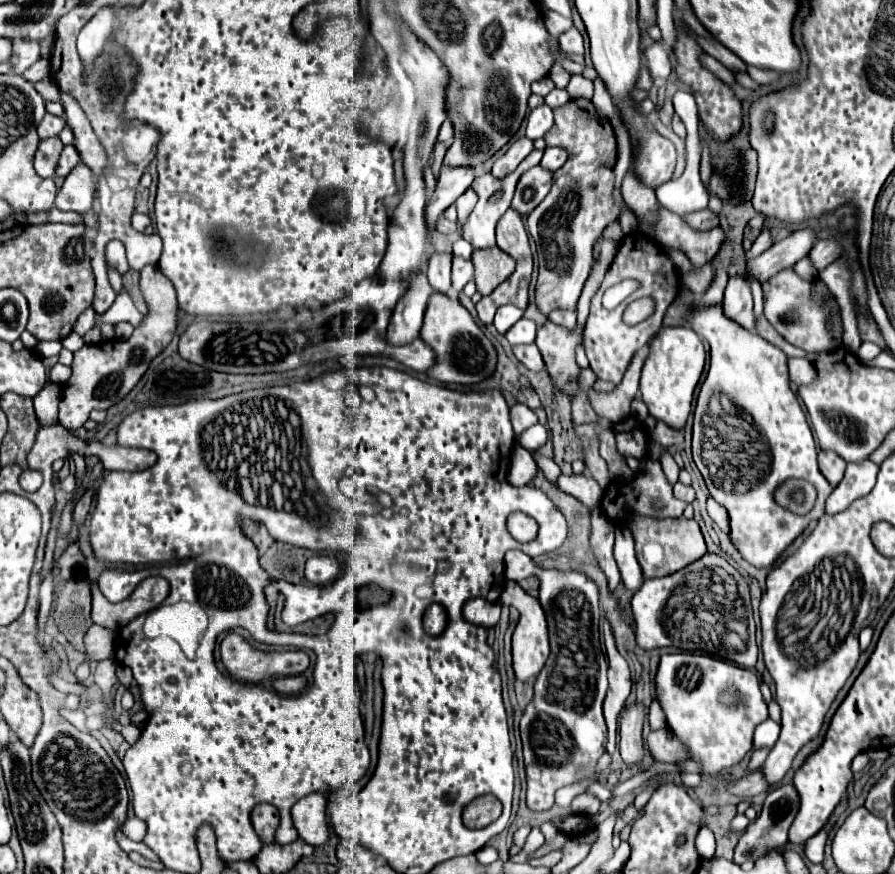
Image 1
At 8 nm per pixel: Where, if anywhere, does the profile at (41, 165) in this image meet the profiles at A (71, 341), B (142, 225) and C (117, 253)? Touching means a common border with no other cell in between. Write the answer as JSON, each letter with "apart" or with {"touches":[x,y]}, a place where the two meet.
{"A":"apart","B":"apart","C":"apart"}

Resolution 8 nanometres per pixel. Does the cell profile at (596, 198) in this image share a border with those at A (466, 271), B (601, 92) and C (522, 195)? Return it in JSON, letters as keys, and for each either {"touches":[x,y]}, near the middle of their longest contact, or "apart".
{"A":"apart","B":{"touches":[597,111]},"C":{"touches":[544,198]}}

